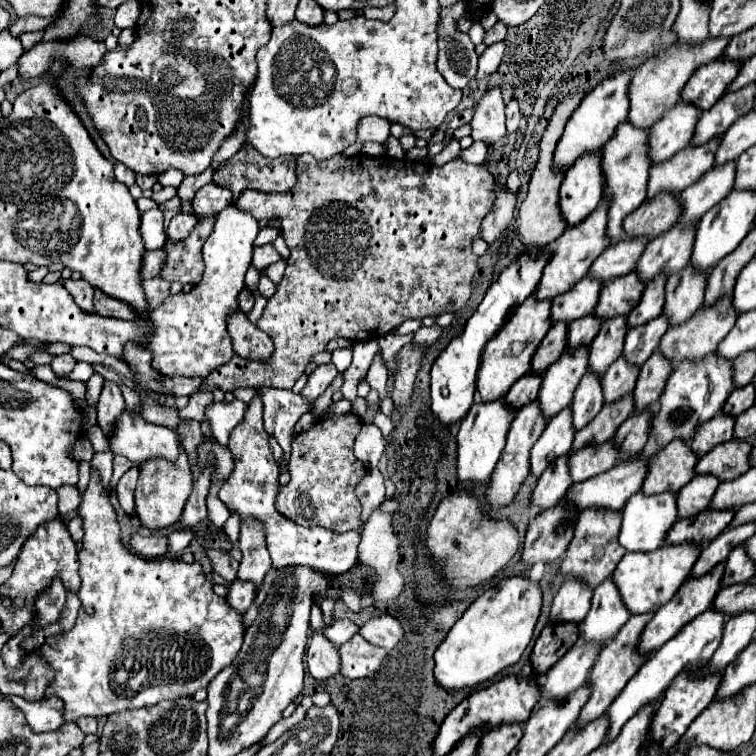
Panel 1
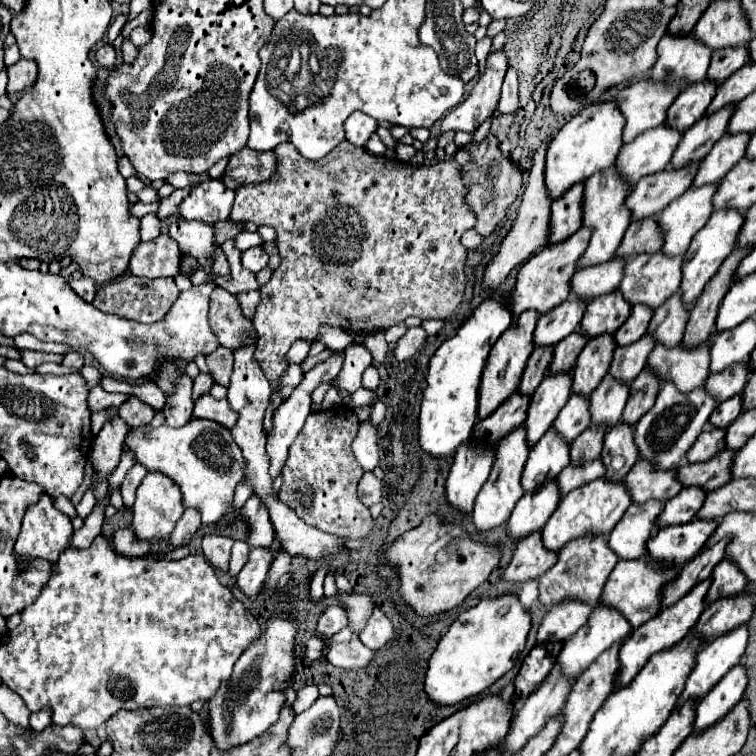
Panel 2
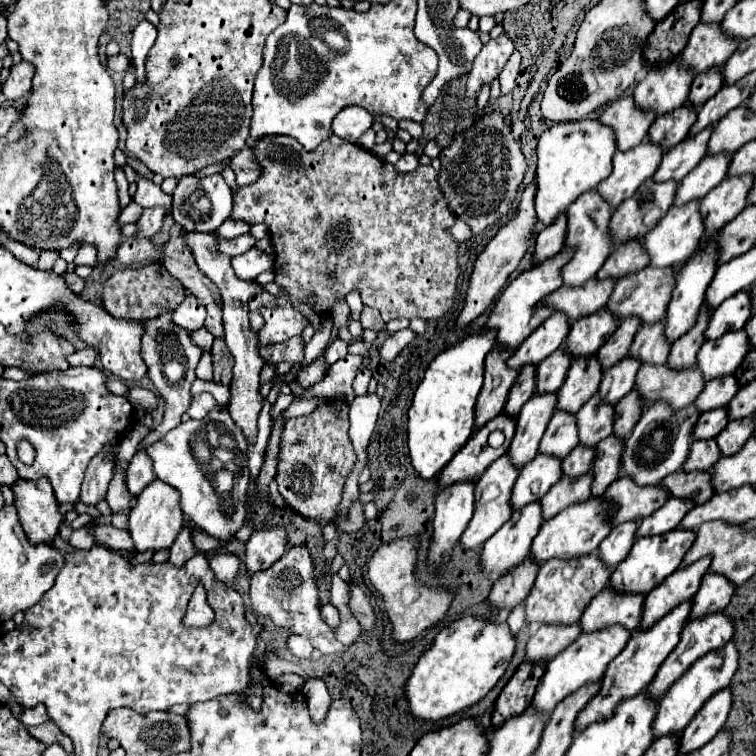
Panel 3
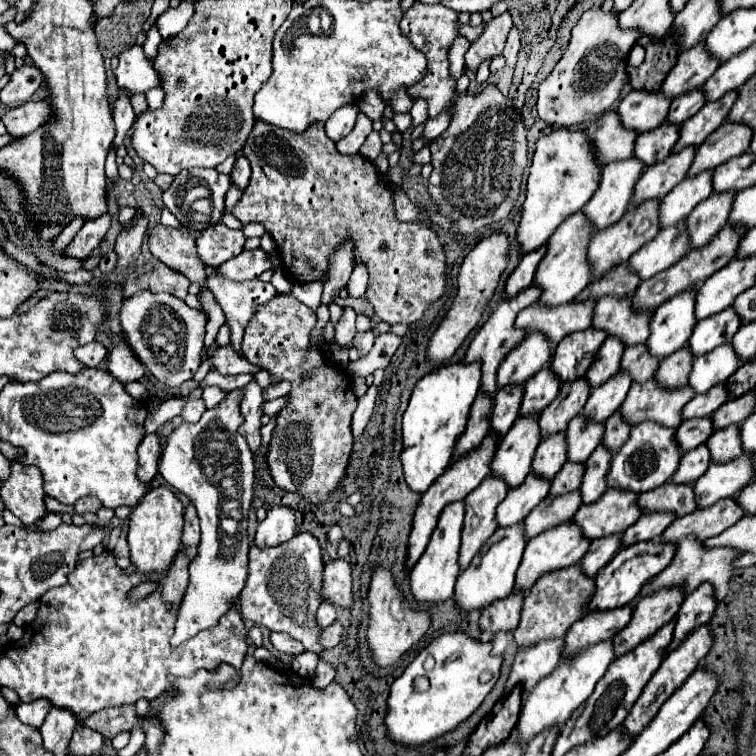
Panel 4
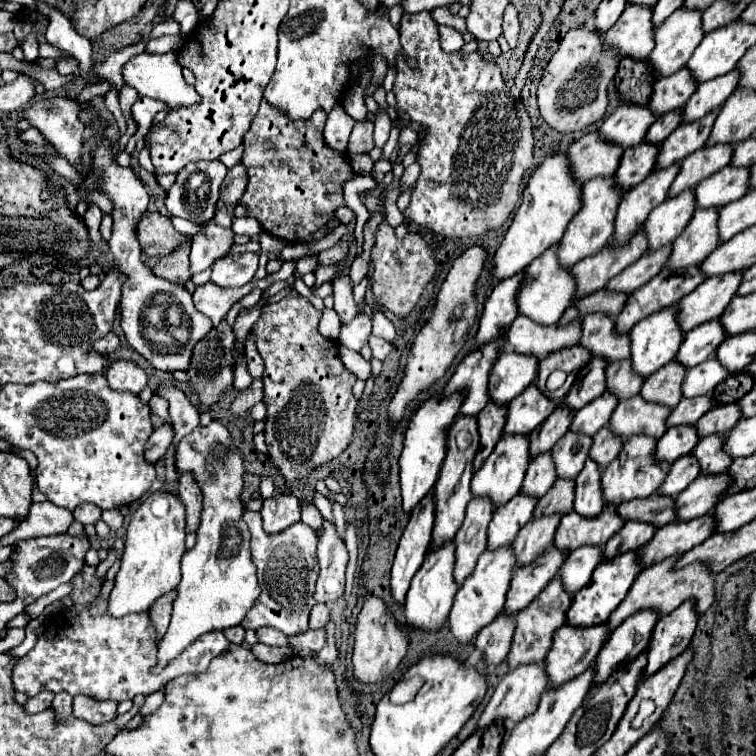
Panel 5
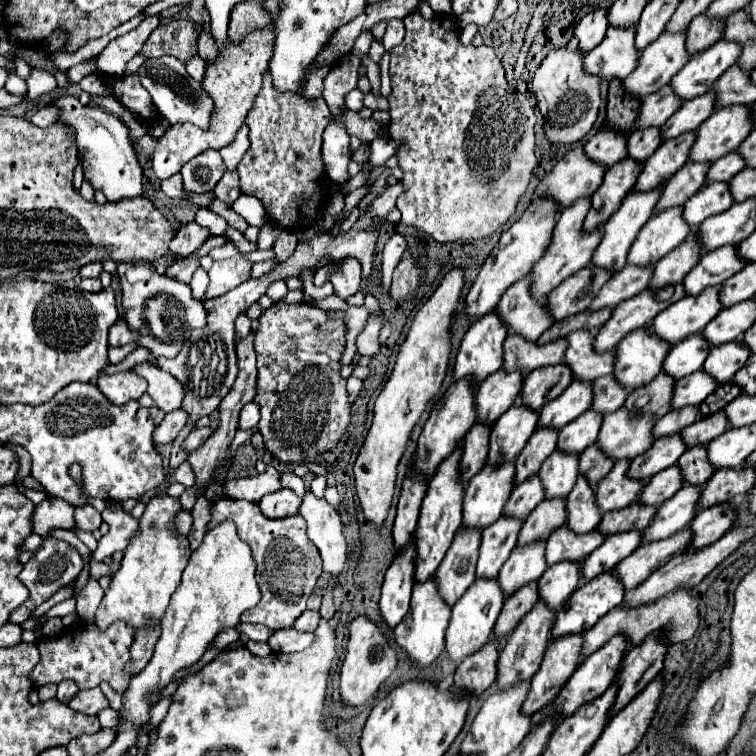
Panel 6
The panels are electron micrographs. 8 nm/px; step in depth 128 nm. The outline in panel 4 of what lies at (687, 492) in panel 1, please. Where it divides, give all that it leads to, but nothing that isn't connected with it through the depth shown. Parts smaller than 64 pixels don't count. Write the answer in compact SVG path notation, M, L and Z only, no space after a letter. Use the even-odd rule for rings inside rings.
M648 512L642 516L636 524L632 524L624 534L622 534L622 546L630 546L642 540L652 540L660 538L662 532L676 520L674 512Z

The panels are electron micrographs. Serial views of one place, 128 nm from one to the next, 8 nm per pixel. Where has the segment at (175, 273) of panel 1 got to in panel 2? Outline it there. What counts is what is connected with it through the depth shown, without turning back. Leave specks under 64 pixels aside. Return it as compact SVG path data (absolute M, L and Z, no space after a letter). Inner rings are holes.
M182 254L180 256L180 272L182 274L192 274L198 270L198 260L190 254Z

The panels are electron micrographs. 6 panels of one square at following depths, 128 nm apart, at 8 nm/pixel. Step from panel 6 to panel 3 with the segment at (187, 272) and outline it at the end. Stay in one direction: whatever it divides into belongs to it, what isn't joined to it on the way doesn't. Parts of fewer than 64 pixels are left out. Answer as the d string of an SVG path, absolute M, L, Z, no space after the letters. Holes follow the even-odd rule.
M242 234L238 238L232 238L232 240L226 240L226 238L220 238L218 236L218 246L220 246L220 252L228 254L228 256L238 256L238 254L244 254L246 250L250 250L252 246L256 244L256 238L252 234Z

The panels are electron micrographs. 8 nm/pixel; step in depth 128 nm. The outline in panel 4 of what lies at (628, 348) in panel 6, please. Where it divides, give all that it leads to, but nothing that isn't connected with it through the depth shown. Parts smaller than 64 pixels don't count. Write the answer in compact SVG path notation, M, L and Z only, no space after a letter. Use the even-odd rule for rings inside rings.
M688 288L656 308L650 322L650 338L646 340L652 356L666 358L690 340L698 322L694 316L694 304L696 288Z

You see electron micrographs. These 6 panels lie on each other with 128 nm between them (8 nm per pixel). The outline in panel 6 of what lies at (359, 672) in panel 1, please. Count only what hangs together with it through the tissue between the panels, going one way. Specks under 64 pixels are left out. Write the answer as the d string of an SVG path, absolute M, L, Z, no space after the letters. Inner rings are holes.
M222 498L212 504L212 520L208 528L212 528L212 524L218 524L220 520L232 520L236 524L240 538L248 542L258 564L256 580L262 592L262 600L254 610L244 612L244 616L240 616L240 622L264 624L272 630L292 628L296 618L306 610L306 600L322 572L322 560L318 548L306 536L304 518L296 514L284 520L268 520L266 516L262 516L258 504L254 502Z

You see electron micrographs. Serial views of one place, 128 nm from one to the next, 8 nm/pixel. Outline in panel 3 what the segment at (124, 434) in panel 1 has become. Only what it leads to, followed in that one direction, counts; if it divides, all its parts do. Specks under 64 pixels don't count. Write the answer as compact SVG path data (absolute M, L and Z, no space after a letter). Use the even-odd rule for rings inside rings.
M228 406L210 412L202 420L186 420L170 430L162 440L146 448L152 458L154 474L162 482L180 492L182 512L200 530L220 540L232 540L246 518L248 490L248 444L234 420L228 416Z

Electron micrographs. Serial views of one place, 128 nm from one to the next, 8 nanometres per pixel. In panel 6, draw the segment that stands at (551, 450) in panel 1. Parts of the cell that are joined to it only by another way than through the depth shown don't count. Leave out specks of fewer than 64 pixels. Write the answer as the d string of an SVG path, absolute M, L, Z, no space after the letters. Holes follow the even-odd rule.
M500 516L492 526L486 526L482 532L480 558L476 566L478 578L496 578L502 564L510 556L516 546L518 532L522 528L522 520L514 520L514 516Z

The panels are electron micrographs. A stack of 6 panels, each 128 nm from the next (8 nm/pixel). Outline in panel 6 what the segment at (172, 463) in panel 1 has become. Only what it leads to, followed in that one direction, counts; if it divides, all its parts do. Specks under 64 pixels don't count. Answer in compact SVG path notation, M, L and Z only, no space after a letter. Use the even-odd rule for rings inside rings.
M168 494L156 496L146 504L146 510L138 520L140 522L138 534L130 540L128 548L124 550L122 566L112 576L112 584L106 590L100 608L96 612L98 628L108 628L108 624L116 620L128 620L128 624L132 624L134 628L142 628L144 624L162 620L170 596L178 588L180 576L190 556L186 536L180 536L170 526L178 512L180 500Z

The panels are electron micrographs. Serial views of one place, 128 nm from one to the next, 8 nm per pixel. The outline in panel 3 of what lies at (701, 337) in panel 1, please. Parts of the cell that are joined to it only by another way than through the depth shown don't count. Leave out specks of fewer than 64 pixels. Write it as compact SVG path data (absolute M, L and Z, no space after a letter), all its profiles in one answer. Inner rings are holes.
M642 364L638 370L638 376L636 376L636 390L646 400L646 406L654 404L656 400L666 400L672 408L684 408L696 400L696 396L702 392L704 384L706 382L702 378L702 372L696 366L674 370L668 364Z

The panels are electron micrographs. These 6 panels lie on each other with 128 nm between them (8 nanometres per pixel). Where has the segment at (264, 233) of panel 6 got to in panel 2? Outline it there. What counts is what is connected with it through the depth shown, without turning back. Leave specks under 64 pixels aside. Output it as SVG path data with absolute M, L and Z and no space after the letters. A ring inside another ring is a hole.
M262 246L248 248L246 252L242 252L242 266L248 268L250 272L260 272L266 264L268 264L268 254Z

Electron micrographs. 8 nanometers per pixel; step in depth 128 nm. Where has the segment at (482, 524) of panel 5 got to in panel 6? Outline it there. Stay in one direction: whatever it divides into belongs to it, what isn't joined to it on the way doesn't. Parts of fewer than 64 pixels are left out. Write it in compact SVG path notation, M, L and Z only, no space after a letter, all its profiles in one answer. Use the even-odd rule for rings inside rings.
M460 528L436 572L438 590L442 598L448 602L448 606L452 606L476 580L474 572L480 538L482 538L480 528Z

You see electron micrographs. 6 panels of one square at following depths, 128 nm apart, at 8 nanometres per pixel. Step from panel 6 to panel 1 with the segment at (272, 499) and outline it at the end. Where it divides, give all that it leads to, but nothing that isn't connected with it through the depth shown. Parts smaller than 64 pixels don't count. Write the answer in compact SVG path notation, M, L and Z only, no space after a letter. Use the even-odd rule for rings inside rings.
M236 580L236 584L230 586L226 602L240 614L246 614L246 610L250 608L252 600L254 600L256 592L252 592L252 584L244 584L242 580Z

